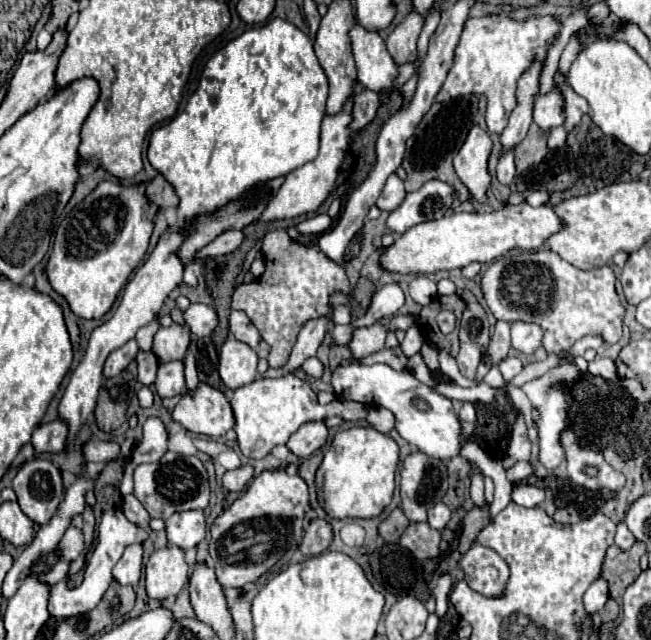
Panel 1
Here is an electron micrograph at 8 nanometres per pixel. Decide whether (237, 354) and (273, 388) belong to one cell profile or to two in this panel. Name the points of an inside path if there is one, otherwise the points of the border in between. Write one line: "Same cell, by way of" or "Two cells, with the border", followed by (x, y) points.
Two cells, with the border (230, 393), (235, 389), (239, 389), (239, 387), (243, 387), (243, 385), (252, 383), (259, 377)

